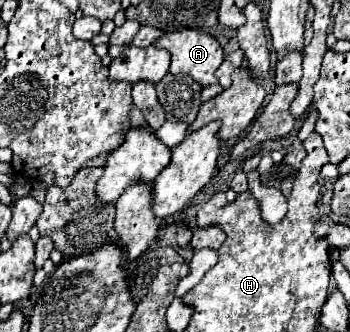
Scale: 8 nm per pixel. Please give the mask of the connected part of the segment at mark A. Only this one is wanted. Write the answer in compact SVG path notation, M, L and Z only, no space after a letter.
M193 28L165 32L157 42L153 42L153 46L171 52L173 74L187 74L201 86L211 86L217 82L215 70L225 60L225 52L211 34Z

